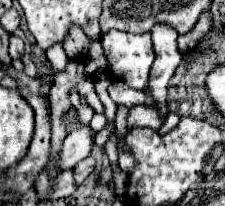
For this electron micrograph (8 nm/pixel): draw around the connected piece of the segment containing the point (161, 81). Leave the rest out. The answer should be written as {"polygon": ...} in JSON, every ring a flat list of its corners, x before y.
{"polygon":[[158,23,152,27,150,33,156,51,156,61,150,71,150,93,156,101,156,109,162,115,168,115,168,107,166,107,168,81,172,79,176,67,182,61,182,53,176,43,178,31,174,31,174,27,166,27,166,23]]}

